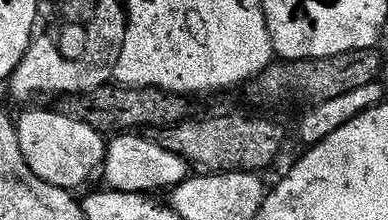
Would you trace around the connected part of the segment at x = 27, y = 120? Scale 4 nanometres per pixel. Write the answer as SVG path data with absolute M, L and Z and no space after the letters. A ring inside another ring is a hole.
M25 110L20 117L16 117L17 133L19 134L19 146L23 150L23 158L27 158L27 166L31 166L31 170L39 178L43 178L43 182L51 182L51 186L59 186L60 188L68 188L70 190L78 190L93 175L100 173L105 165L105 149L107 140L102 133L97 132L91 126L87 126L87 122L76 120L73 116L66 116L64 111L57 112L29 112L33 110Z

